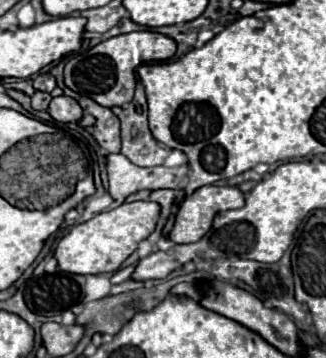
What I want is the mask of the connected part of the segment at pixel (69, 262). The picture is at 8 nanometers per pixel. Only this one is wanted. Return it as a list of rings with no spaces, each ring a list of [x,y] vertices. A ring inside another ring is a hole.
[[[151,200],[131,202],[131,204],[125,202],[113,210],[95,214],[91,220],[87,220],[83,224],[73,226],[71,232],[67,236],[63,236],[61,242],[57,244],[55,258],[59,262],[59,268],[63,272],[83,274],[83,276],[103,274],[103,272],[113,274],[115,270],[119,270],[119,266],[125,262],[125,258],[131,256],[131,252],[137,248],[137,244],[155,230],[159,212],[161,212],[161,206]]]

